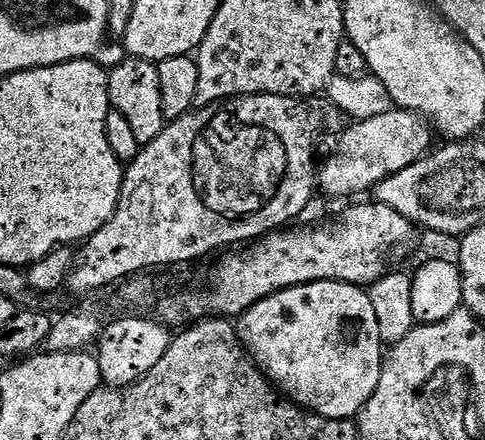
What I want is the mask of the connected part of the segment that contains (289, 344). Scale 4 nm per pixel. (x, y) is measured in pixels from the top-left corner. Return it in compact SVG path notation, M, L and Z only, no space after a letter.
M315 281L309 285L279 289L245 311L235 326L240 342L261 373L301 409L326 419L346 421L362 412L376 393L386 346L378 335L374 303L370 303L367 292L359 285L347 285L345 281Z

